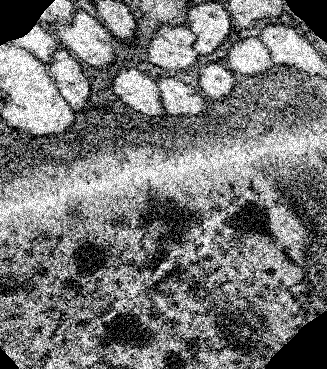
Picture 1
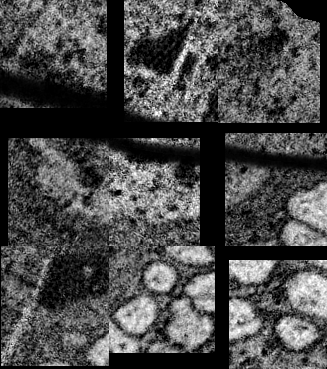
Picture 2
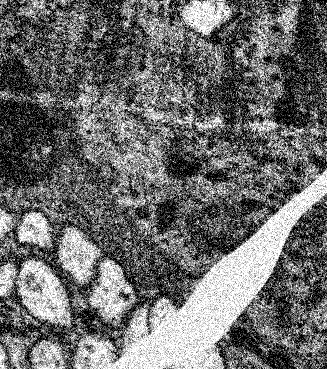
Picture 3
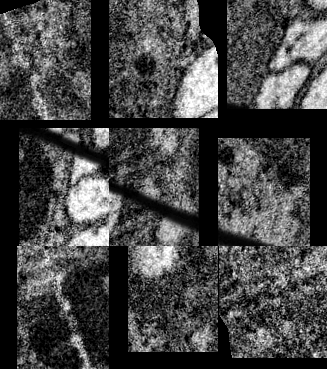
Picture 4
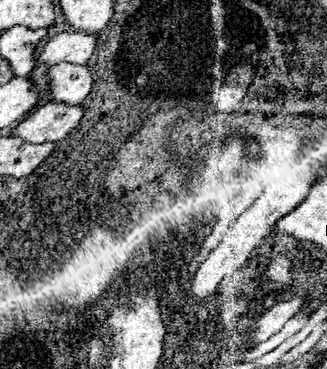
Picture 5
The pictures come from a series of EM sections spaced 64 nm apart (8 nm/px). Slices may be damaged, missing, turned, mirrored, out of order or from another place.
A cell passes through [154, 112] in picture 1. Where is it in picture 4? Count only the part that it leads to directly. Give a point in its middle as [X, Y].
[308, 40]

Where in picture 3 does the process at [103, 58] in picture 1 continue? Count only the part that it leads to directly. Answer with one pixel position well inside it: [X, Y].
[97, 362]

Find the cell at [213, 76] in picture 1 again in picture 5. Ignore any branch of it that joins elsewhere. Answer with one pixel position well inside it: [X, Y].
[71, 83]

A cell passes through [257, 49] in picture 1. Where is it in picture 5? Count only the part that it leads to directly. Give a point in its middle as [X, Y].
[69, 47]

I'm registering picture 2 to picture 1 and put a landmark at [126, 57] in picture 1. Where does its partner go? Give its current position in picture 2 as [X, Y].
[257, 286]

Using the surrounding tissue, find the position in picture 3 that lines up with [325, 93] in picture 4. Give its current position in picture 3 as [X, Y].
[49, 303]

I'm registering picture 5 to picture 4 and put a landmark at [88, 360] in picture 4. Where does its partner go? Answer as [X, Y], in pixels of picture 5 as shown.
[214, 10]

